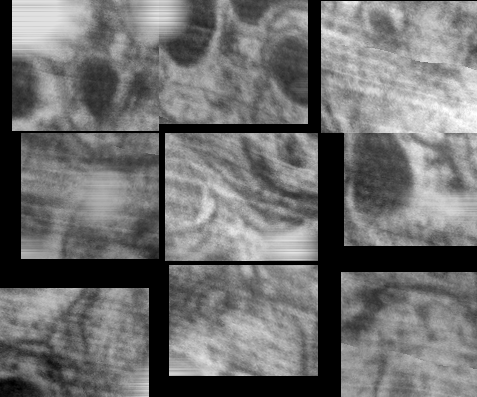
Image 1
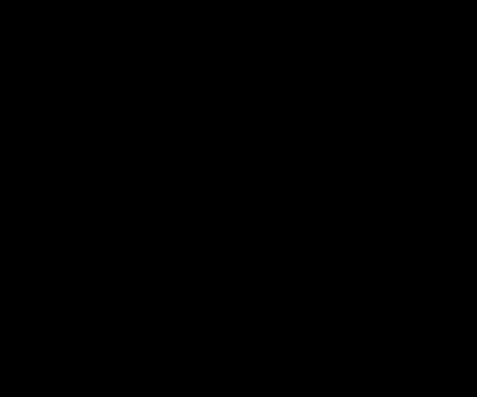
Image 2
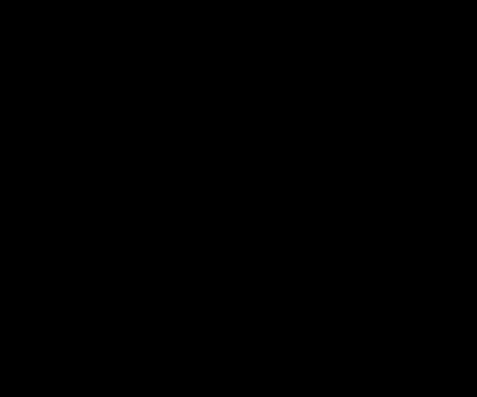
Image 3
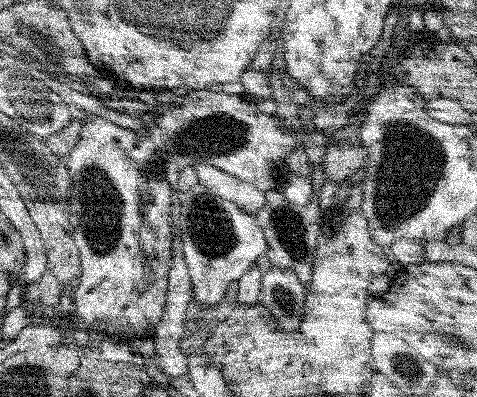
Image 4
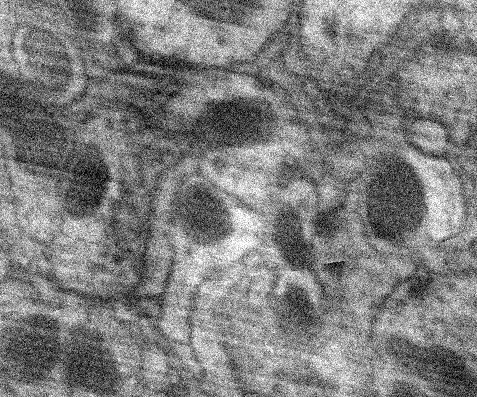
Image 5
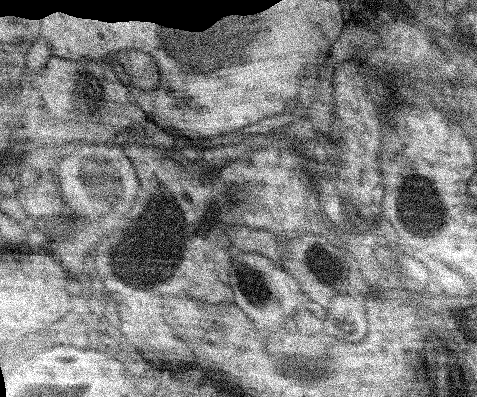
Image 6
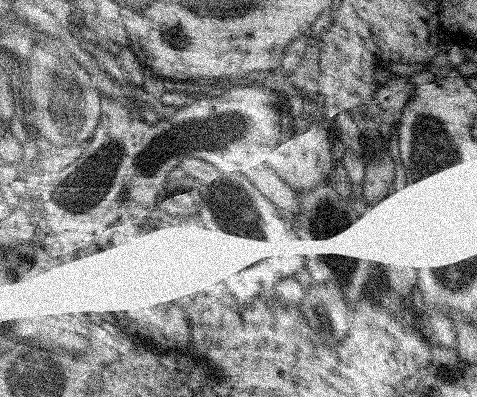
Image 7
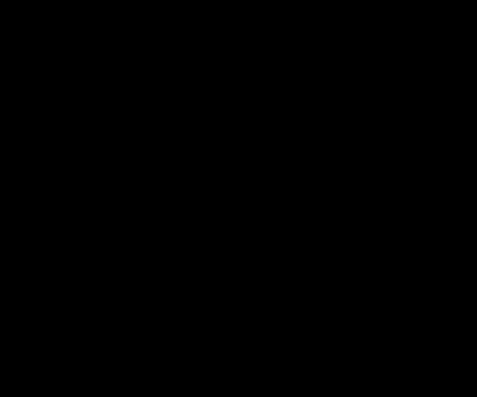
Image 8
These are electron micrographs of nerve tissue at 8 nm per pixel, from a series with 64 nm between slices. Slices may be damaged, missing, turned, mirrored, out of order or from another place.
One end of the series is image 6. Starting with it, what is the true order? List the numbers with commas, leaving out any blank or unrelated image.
6, 7, 1, 4, 5

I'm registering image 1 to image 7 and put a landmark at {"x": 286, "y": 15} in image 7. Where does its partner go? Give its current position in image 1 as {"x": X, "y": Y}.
{"x": 48, "y": 296}

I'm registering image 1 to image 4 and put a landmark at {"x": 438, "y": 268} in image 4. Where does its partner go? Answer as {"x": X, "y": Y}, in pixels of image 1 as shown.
{"x": 420, "y": 293}

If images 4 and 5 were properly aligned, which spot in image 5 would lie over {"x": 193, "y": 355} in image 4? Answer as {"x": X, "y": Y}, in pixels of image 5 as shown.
{"x": 198, "y": 327}

